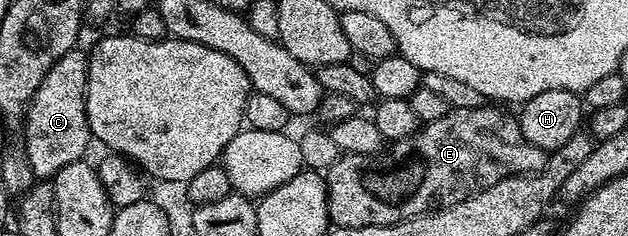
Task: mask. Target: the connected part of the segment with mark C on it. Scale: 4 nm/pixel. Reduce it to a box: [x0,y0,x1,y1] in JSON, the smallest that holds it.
[23,47,93,179]

